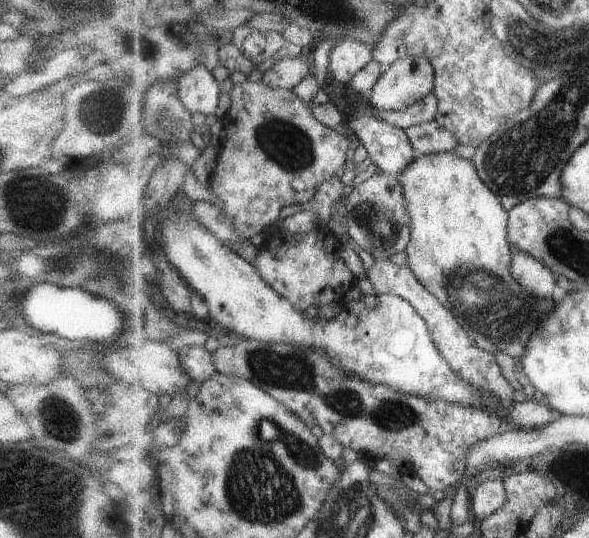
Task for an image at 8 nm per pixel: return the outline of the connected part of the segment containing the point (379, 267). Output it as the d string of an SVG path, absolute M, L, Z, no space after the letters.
M375 260L373 266L367 272L367 278L372 285L373 295L391 293L398 297L404 298L413 305L413 308L426 320L432 335L433 342L436 342L440 353L445 357L449 366L467 382L473 386L479 387L485 391L493 393L499 400L500 410L507 410L513 404L513 394L515 388L505 380L497 360L492 352L473 342L470 334L457 322L453 316L451 308L448 308L434 295L432 291L427 290L419 279L413 274L409 266L396 266L390 261Z

